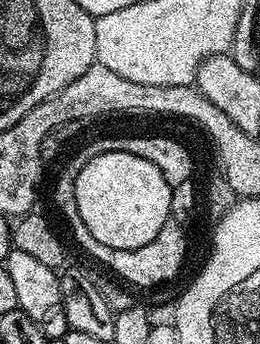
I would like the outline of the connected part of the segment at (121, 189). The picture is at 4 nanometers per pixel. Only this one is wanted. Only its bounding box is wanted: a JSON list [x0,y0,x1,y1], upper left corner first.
[74,152,172,251]

